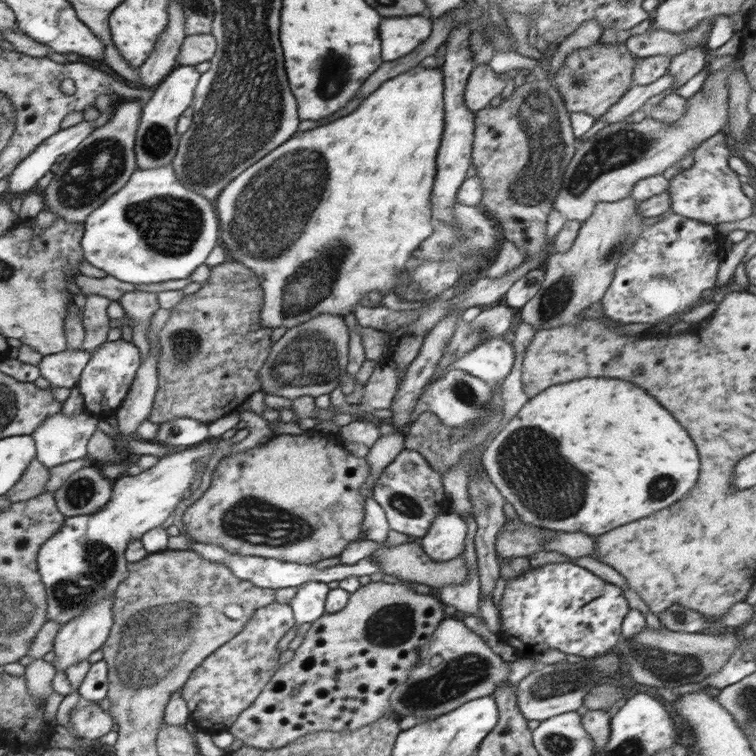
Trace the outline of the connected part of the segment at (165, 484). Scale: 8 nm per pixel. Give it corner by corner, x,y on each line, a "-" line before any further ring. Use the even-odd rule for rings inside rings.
204,441
193,447
175,449
173,454
161,458
155,466
137,476
120,476
114,483
112,500
98,512
66,518
61,530
41,547
38,554
38,570
48,594
48,620
55,620
62,626
81,616
89,608
97,606
101,600
116,596
119,585
130,576
130,564
126,558
127,546
133,542
133,538
141,540
147,532
160,527
169,518
179,505
185,490
189,490
197,476
197,461
209,455
212,448
211,442

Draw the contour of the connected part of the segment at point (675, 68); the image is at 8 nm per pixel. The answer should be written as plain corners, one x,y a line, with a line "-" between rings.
705,45
693,46
681,54
670,57
666,74
673,76
672,93
704,68
708,57
707,51

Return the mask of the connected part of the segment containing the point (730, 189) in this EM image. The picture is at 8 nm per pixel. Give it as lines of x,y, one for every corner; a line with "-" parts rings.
723,133
709,136
691,152
693,164
688,169
672,171
667,194
671,198
670,210
684,217
707,221
707,224
737,222
751,216
751,202
739,190
739,180
733,170
727,168
729,150
725,148

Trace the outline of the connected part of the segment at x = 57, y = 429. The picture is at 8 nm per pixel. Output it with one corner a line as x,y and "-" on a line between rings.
89,410
81,411
77,415
65,415
61,412
47,417
32,435
38,449
35,458
50,470
73,460
82,460
87,454
89,455
88,447
91,437
97,432
97,426
99,418
95,418
94,413

